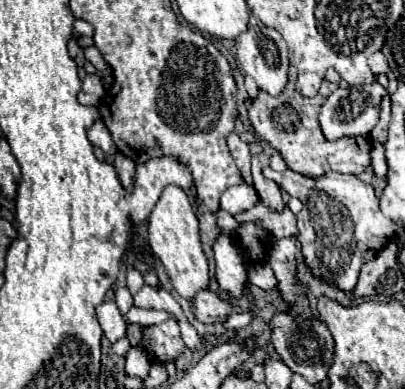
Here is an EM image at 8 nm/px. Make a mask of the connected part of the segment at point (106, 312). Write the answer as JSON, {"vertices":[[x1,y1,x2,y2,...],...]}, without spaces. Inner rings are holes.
{"vertices":[[106,301,106,303,100,303,96,307,96,317,98,317,98,323,104,331,104,337,110,341,110,343,116,343,118,339,122,339,126,335,126,321,122,319,122,313,118,311,116,303,114,301]]}

